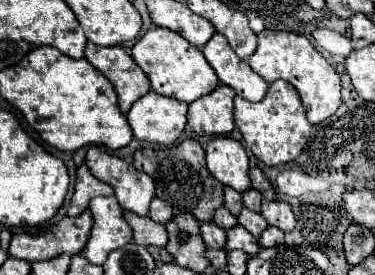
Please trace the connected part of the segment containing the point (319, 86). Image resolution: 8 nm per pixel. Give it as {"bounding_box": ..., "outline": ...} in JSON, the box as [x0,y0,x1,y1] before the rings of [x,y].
{"bounding_box":[248,30,340,124],"outline":[[[264,30],[258,34],[258,48],[250,56],[248,64],[256,74],[260,74],[268,84],[274,80],[286,80],[292,84],[306,108],[310,124],[320,124],[330,118],[340,106],[340,76],[324,60],[324,56],[308,42],[308,38],[286,32],[286,30]]]}

